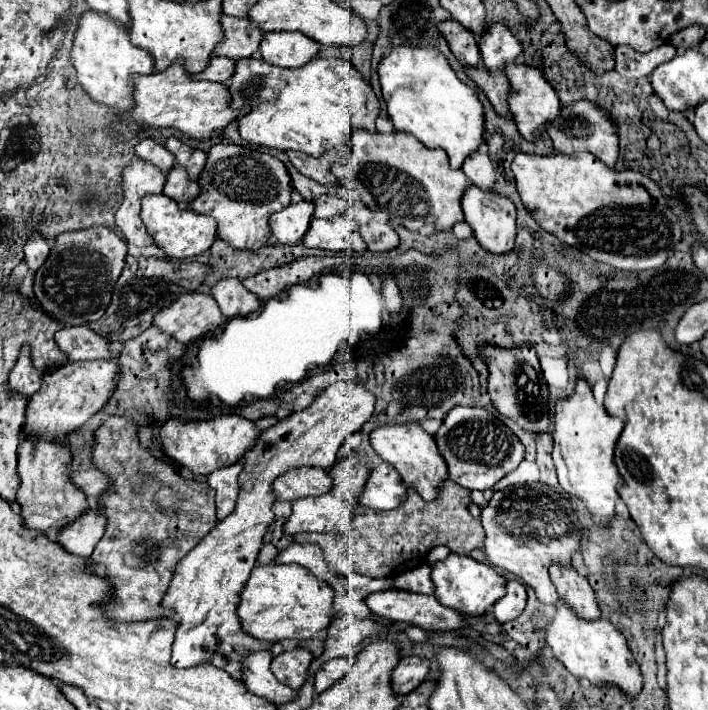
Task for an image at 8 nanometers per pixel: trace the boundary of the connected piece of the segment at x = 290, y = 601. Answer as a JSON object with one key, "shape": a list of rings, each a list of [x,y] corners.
{"shape":[[[255,565],[251,571],[251,577],[245,585],[245,589],[239,595],[237,615],[241,621],[241,627],[247,635],[259,639],[259,641],[281,641],[281,639],[311,639],[317,631],[327,629],[333,617],[333,591],[327,583],[315,579],[309,571],[305,571],[299,565]]]}

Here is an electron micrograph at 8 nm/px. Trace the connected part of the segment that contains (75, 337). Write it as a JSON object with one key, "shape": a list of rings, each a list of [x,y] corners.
{"shape":[[[87,325],[67,327],[67,331],[59,331],[57,345],[71,357],[71,361],[81,359],[113,359],[111,341],[101,337],[99,333],[89,331]]]}

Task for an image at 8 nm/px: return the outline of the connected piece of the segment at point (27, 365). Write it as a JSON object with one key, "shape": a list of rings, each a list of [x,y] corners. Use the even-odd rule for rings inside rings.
{"shape":[[[25,345],[17,365],[13,367],[7,379],[7,395],[23,395],[25,399],[29,399],[35,391],[39,391],[41,383],[43,383],[43,373],[31,365],[29,347]]]}

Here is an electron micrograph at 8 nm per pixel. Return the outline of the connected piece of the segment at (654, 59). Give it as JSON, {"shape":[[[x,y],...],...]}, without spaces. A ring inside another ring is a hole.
{"shape":[[[663,43],[649,53],[639,53],[633,47],[619,45],[615,47],[615,61],[617,61],[615,69],[629,79],[639,79],[639,77],[651,75],[651,71],[657,65],[671,61],[675,55],[677,55],[677,49],[671,47],[669,43]]]}

